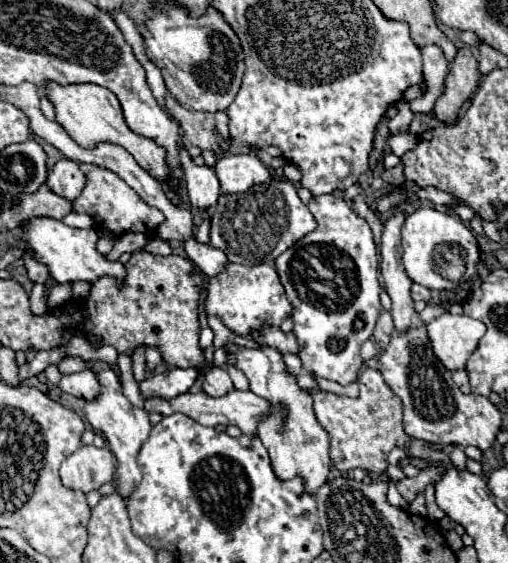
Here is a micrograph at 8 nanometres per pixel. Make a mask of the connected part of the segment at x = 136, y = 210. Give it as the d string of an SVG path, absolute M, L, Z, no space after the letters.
M78 164L80 170L86 174L86 186L84 192L72 202L74 212L84 212L94 218L94 222L104 228L114 232L112 236L118 238L126 232L140 232L146 234L148 238L154 236L156 228L160 222L164 222L164 214L156 210L154 206L148 206L118 174L112 174L112 170L104 170L102 166L88 166L88 164Z

